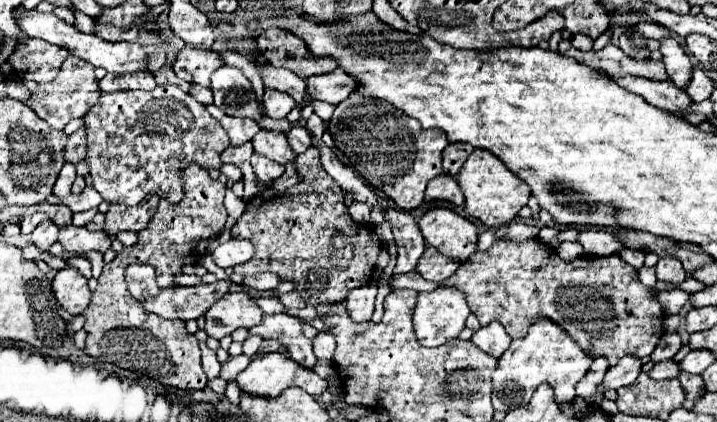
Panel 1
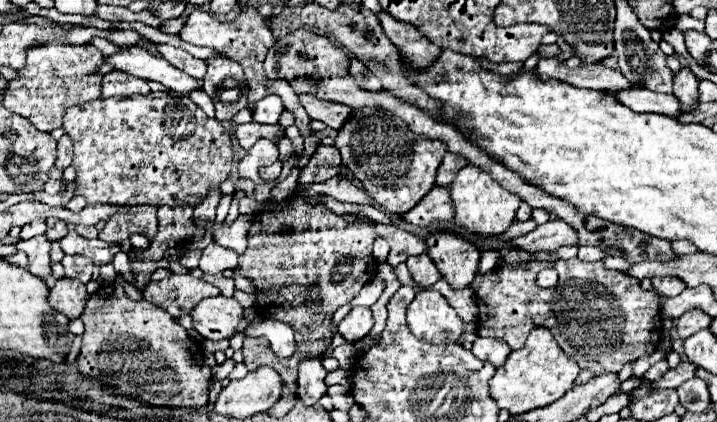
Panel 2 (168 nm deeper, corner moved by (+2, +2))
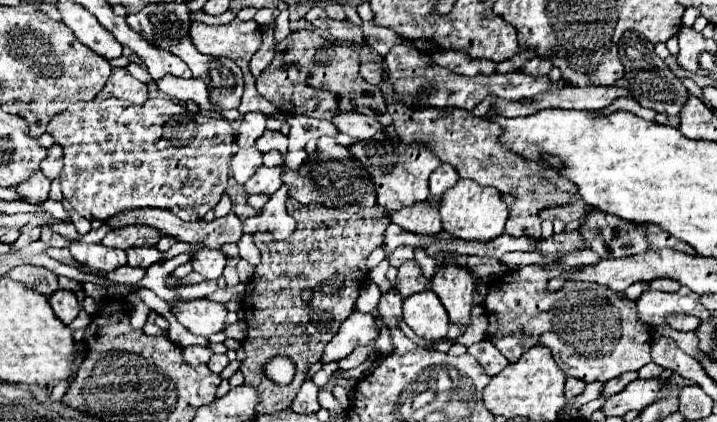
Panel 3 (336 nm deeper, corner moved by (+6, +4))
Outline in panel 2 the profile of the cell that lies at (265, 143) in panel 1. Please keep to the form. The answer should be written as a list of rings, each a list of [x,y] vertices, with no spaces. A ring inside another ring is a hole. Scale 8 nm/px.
[[[262,138],[258,140],[248,152],[246,156],[238,162],[238,176],[252,180],[258,184],[258,170],[276,162],[278,160],[278,148],[276,144],[272,144],[270,140]]]

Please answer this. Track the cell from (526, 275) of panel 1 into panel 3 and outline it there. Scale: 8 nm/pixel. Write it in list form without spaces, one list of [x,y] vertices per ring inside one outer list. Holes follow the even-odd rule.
[[[562,264],[524,266],[522,270],[510,270],[492,280],[482,304],[488,314],[486,338],[494,342],[508,362],[516,362],[530,346],[544,344],[566,376],[584,382],[606,382],[622,372],[640,370],[652,360],[652,328],[638,318],[634,300],[628,300],[624,292],[608,290],[608,286],[574,280],[566,280],[560,290],[548,290],[546,280],[578,268],[580,266],[570,268]]]

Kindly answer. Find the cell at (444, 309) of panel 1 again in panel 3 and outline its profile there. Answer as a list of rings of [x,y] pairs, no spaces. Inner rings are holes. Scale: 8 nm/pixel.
[[[432,290],[412,294],[404,300],[404,322],[426,340],[440,340],[450,328],[446,308]]]

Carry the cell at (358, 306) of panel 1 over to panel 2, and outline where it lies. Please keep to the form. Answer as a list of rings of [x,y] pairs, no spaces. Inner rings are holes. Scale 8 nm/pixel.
[[[356,306],[356,308],[352,308],[352,312],[338,324],[338,332],[340,332],[340,336],[342,336],[346,342],[354,344],[354,342],[362,340],[364,336],[368,336],[372,324],[374,324],[374,320],[372,320],[370,308]]]

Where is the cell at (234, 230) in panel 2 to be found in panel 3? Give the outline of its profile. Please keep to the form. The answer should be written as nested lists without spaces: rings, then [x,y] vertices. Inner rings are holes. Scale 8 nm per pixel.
[[[242,234],[240,242],[238,242],[236,246],[238,246],[238,250],[240,250],[240,258],[246,258],[252,266],[260,262],[260,250],[254,246],[250,234]]]

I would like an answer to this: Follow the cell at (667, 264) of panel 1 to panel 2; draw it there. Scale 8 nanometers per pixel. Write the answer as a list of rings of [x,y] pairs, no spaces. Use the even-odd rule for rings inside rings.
[[[652,278],[652,284],[654,284],[654,290],[662,296],[678,296],[686,284],[678,278]]]

